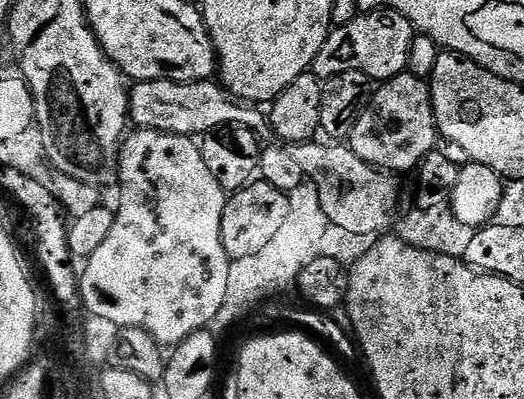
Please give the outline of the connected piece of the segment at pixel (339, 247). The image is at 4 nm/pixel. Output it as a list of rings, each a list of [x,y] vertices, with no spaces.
[[[304,181],[288,192],[290,197],[289,220],[284,222],[276,236],[258,253],[232,260],[228,274],[228,288],[225,289],[224,304],[212,323],[216,331],[225,331],[233,326],[245,313],[260,306],[265,300],[274,298],[279,291],[298,282],[306,266],[323,256],[329,256],[344,265],[354,265],[378,243],[381,232],[350,231],[326,212],[321,195],[310,181]]]

